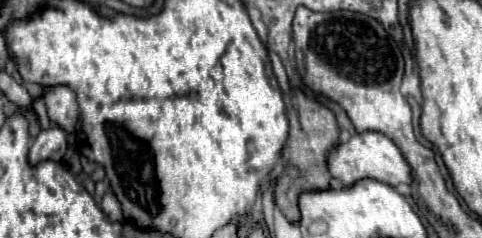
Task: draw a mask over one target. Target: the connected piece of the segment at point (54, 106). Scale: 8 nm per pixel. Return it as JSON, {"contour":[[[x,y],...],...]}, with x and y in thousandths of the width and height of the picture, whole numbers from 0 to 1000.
{"contour":[[[116,357],[116,366],[100,366],[91,424],[95,424],[95,450],[100,450],[104,508],[124,525],[137,559],[154,559],[162,492],[166,492],[158,391],[145,366]]]}

